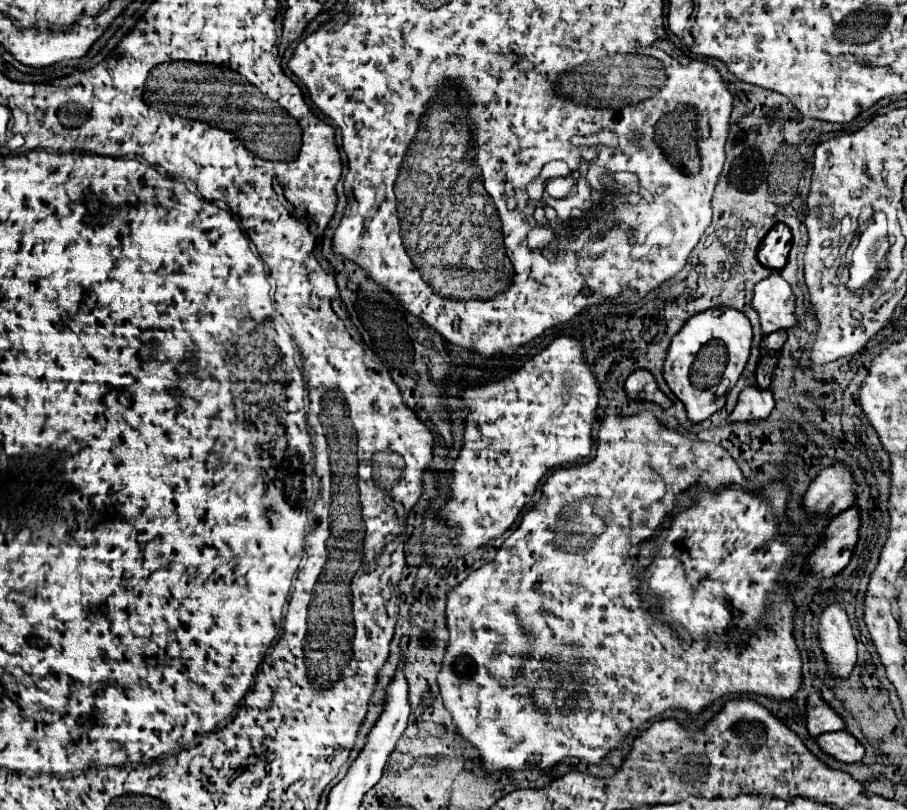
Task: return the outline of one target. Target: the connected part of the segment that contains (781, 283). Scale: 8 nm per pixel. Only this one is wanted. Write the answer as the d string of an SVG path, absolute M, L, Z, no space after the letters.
M777 272L755 284L751 304L759 314L763 334L789 330L797 324L797 318L793 314L795 296L791 292L791 286Z

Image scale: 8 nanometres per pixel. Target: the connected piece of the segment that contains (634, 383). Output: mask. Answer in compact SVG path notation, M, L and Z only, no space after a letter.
M635 370L627 382L625 382L625 392L631 400L641 400L641 402L655 402L663 410L671 406L671 400L657 388L651 372L647 370Z

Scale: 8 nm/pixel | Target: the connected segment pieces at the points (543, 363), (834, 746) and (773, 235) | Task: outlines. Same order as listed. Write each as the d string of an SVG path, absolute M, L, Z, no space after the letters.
M561 336L513 374L493 384L483 384L483 394L477 394L477 390L469 386L459 396L465 400L469 414L465 418L463 446L451 468L449 498L447 504L439 508L437 520L461 528L457 536L457 548L459 554L465 554L489 546L495 538L503 536L511 528L517 514L535 494L535 488L545 472L567 464L569 460L589 456L593 446L591 424L599 402L599 384L585 362L581 340L575 336Z
M845 730L827 732L817 738L819 748L839 762L859 762L865 754L863 746Z
M777 222L763 238L757 258L765 268L781 270L787 264L789 248L791 248L791 232L783 222Z

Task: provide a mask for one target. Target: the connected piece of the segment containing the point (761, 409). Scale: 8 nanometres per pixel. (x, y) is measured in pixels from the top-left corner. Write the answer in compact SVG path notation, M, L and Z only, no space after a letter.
M755 386L745 388L739 394L737 406L731 412L731 422L753 422L753 420L767 420L771 410L775 408L773 394L769 390L759 390Z

